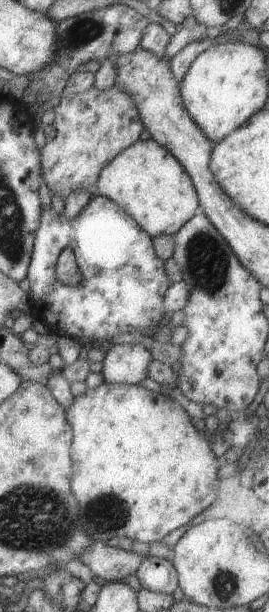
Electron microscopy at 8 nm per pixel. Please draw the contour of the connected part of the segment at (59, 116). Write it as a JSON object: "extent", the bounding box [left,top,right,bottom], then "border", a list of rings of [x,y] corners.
{"extent":[41,85,143,202],"border":[[[115,85],[107,90],[97,90],[92,86],[82,93],[61,95],[59,104],[54,107],[52,122],[56,136],[41,150],[41,178],[51,196],[58,194],[63,202],[73,190],[97,195],[97,177],[103,167],[116,154],[139,140],[139,134],[143,132],[135,102]]]}

